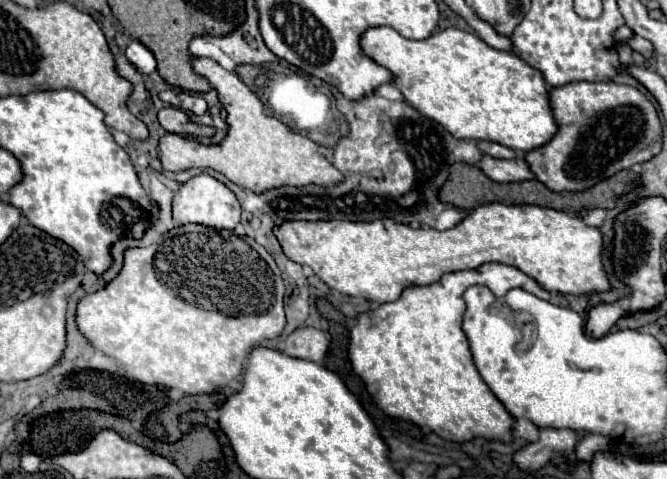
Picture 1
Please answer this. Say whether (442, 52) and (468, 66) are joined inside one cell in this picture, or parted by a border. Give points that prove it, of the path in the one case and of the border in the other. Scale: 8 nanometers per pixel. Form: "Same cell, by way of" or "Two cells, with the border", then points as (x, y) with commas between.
Same cell, by way of (454, 62)

